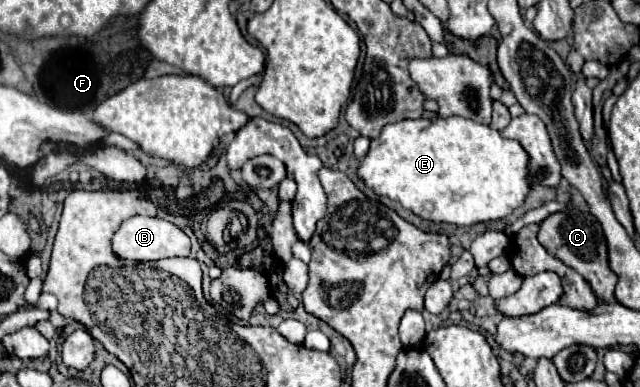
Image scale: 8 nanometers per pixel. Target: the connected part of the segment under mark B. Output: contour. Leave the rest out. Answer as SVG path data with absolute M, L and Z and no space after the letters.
M135 215L123 221L117 233L113 235L113 251L121 259L157 261L163 257L187 257L191 251L191 241L179 227L175 227L165 219Z

